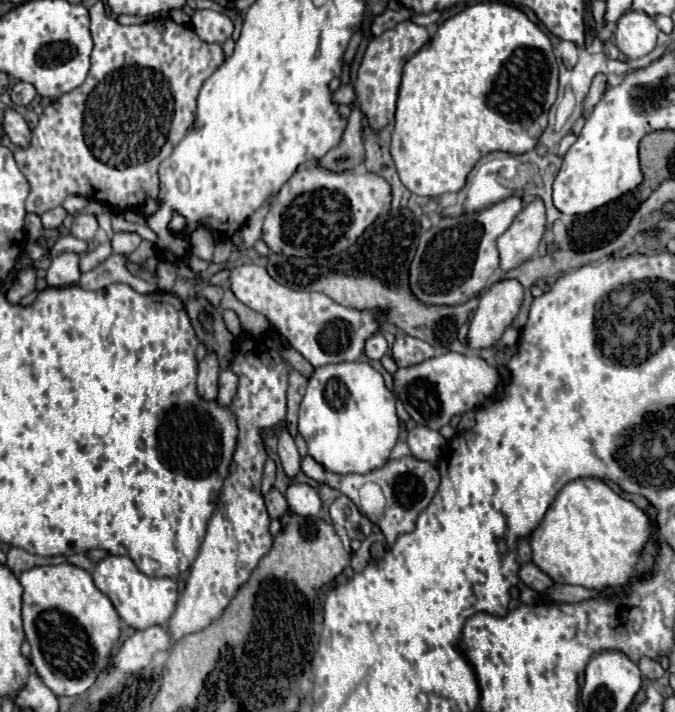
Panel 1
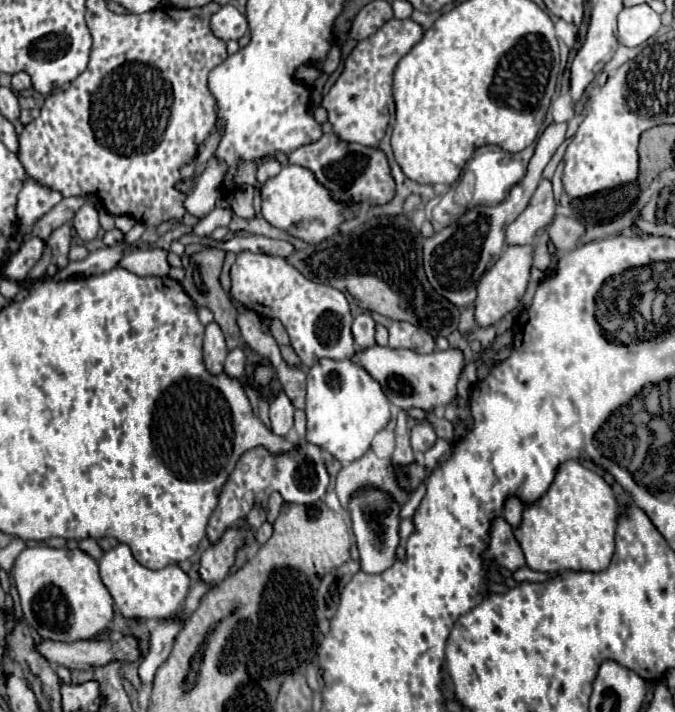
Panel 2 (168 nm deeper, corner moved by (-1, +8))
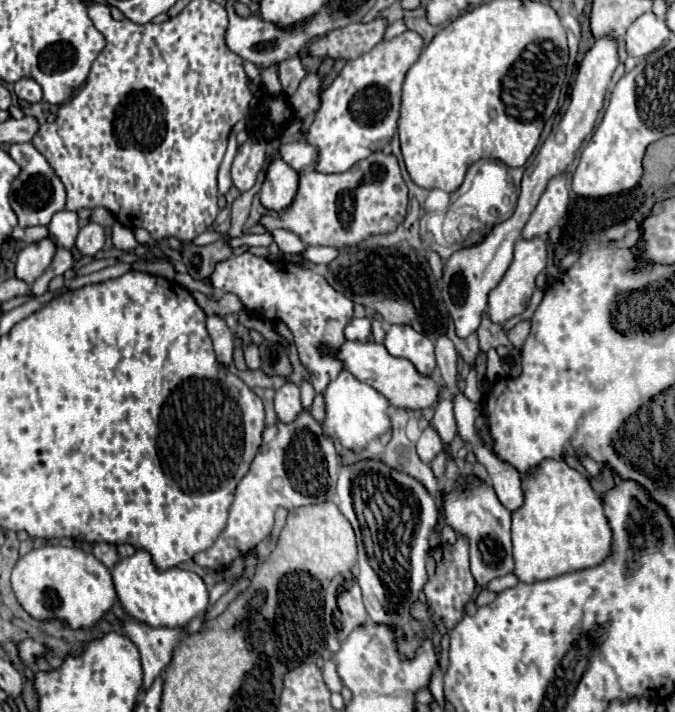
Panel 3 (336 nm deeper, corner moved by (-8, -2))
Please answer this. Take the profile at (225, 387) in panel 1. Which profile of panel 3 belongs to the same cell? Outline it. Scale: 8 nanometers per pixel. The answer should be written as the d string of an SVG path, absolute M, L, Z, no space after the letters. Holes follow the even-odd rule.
M252 344L244 350L244 358L246 358L246 366L248 370L258 370L260 368L260 352L258 352L258 346Z

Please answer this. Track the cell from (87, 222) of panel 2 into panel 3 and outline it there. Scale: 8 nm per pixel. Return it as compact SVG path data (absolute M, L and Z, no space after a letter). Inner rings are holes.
M88 222L84 228L80 228L78 238L76 238L76 248L80 250L80 254L86 256L94 256L98 250L102 250L106 242L106 234L104 228L96 222Z

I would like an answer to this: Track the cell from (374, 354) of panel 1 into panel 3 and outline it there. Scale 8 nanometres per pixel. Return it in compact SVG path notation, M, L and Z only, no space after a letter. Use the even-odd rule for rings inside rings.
M352 318L344 330L346 340L370 340L372 338L372 322L368 318Z

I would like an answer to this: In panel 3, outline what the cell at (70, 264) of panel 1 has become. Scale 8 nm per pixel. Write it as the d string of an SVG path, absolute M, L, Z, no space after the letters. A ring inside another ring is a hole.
M62 210L62 212L54 214L52 222L48 224L48 230L50 230L52 242L58 248L70 250L76 242L76 234L78 234L78 216L76 216L76 212Z

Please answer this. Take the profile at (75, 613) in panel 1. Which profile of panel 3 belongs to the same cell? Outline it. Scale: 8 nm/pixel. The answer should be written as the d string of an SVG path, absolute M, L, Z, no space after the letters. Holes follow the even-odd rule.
M46 544L22 556L12 570L12 588L22 608L40 622L64 620L68 628L94 628L114 606L116 592L108 568L94 554Z

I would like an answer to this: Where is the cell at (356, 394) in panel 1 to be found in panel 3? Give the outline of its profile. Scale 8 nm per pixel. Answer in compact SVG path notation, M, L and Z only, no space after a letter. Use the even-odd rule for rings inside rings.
M342 370L340 376L330 382L322 396L326 404L326 418L322 420L324 436L336 438L344 450L362 452L368 442L380 438L390 428L388 400L372 386L356 380L348 370Z

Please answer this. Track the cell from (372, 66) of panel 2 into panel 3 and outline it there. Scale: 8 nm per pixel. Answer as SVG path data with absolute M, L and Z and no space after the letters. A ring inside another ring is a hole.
M406 30L404 34L392 40L382 40L368 54L348 60L342 72L338 74L338 78L320 94L322 104L308 130L308 142L320 148L320 162L318 162L320 172L328 172L328 174L344 172L350 166L354 166L358 160L368 158L368 154L376 150L384 150L384 146L392 140L392 136L396 134L396 122L400 116L402 82L404 82L408 68L418 60L422 44L424 44L422 36L412 30Z

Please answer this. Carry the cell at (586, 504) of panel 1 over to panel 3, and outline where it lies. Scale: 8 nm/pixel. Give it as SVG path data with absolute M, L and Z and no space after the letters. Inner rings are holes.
M544 460L536 472L522 476L524 484L524 504L512 514L512 544L514 544L514 574L520 582L550 580L568 572L598 566L608 558L612 548L612 528L604 516L604 506L600 496L594 492L592 484L584 474L570 468L564 460Z

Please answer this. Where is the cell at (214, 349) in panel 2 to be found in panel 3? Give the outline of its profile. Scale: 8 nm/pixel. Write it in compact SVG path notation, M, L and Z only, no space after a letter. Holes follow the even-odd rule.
M210 316L206 320L206 324L208 324L208 334L214 342L216 360L222 366L230 366L232 364L232 348L234 348L234 336L232 336L230 328L226 326L224 318L220 318L220 316Z

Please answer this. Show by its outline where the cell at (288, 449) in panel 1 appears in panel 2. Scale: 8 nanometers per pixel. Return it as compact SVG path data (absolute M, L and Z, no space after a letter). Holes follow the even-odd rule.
M279 392L277 396L271 398L269 418L271 418L271 430L277 436L289 434L289 430L293 428L293 412L295 412L295 408L285 392Z

